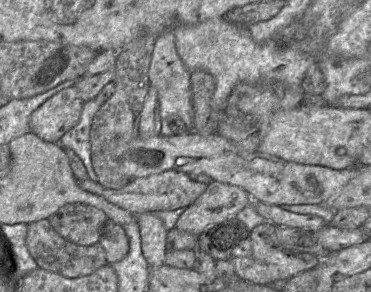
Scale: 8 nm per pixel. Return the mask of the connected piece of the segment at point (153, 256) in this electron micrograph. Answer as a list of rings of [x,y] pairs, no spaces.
[[[152,212],[136,216],[140,230],[142,254],[149,268],[163,264],[168,230],[163,221]]]

